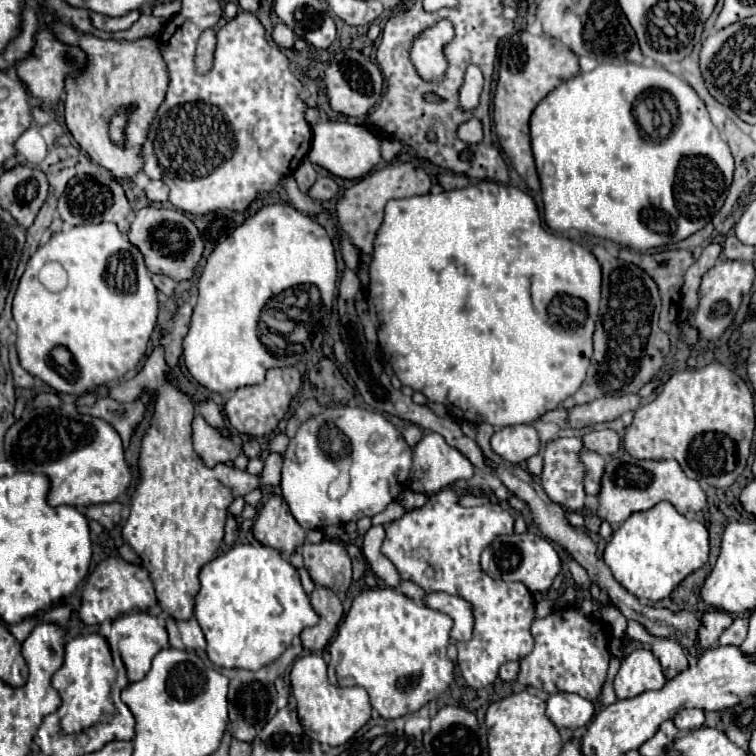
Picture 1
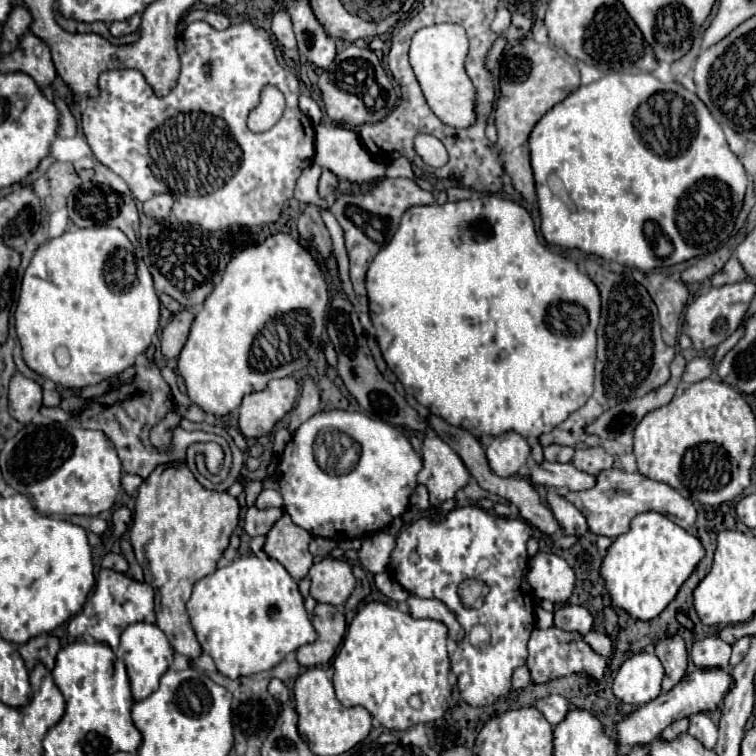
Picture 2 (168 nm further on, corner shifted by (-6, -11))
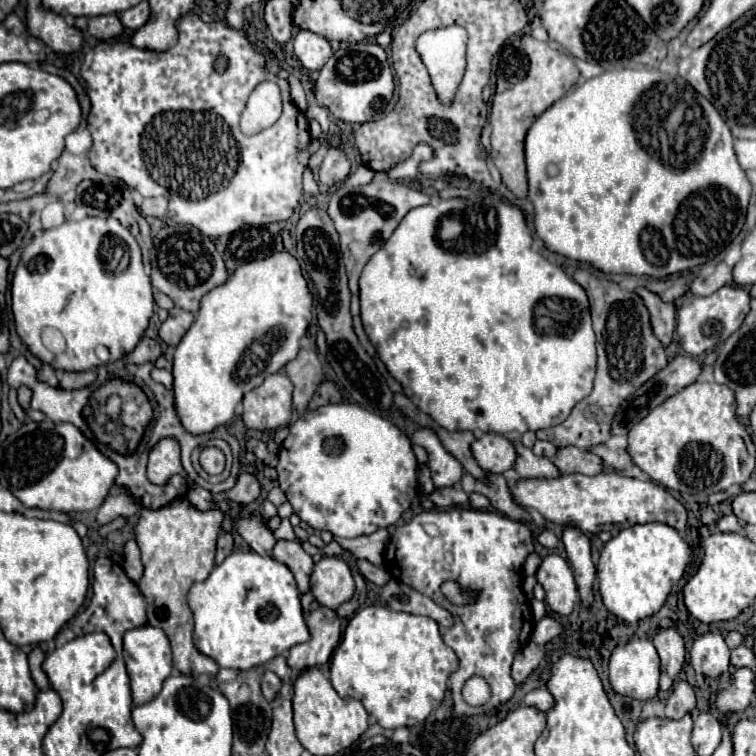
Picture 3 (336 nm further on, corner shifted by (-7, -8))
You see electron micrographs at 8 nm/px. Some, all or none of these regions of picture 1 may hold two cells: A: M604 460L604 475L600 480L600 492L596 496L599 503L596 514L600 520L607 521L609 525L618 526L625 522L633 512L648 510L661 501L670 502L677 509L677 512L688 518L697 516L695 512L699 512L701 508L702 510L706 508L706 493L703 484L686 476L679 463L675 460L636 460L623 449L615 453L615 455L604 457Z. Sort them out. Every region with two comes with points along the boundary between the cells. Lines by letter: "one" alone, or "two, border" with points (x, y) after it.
A: one

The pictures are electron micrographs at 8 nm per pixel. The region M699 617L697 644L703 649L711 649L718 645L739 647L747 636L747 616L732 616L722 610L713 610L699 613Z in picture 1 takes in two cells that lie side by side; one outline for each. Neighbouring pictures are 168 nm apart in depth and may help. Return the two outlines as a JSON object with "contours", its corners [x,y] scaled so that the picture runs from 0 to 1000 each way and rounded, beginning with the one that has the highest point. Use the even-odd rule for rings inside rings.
{"contours":[[[[955,807],[925,811],[925,816],[926,829],[922,839],[922,852],[930,858],[950,854],[955,836],[971,821],[971,815]]],[[[971,815],[971,821],[967,828],[955,836],[951,843],[950,853],[954,854],[976,854],[981,852],[989,837],[989,816]]]]}

